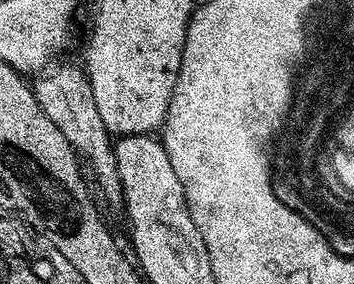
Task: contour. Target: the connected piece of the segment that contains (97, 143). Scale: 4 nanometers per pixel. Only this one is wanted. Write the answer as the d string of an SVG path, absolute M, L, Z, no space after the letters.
M68 62L62 63L61 66L56 65L49 65L48 69L31 83L38 104L42 104L42 112L46 112L50 120L54 120L58 132L62 132L62 136L70 140L77 155L93 166L110 206L119 207L124 201L124 193L118 176L114 138L108 133L106 124L102 124L102 116L98 116L98 104L94 104L94 92L87 73L79 65L71 66Z

